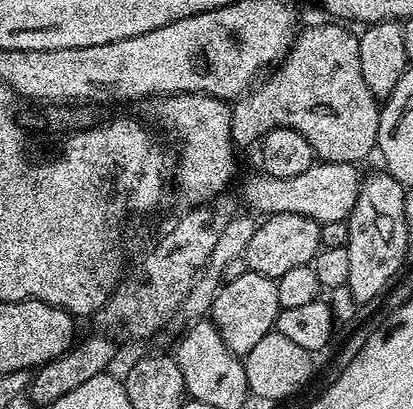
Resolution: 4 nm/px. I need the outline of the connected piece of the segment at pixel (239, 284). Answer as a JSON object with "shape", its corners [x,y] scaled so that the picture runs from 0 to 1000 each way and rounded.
{"shape":[[[605,663],[586,667],[576,682],[533,694],[511,743],[506,782],[521,792],[545,848],[586,878],[603,858],[613,858],[627,831],[666,802],[676,775],[676,733],[671,731],[668,680],[622,672]]]}

